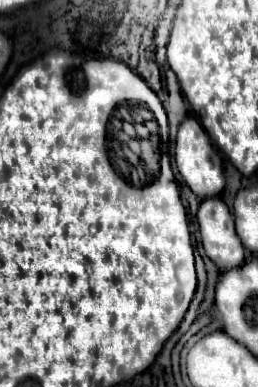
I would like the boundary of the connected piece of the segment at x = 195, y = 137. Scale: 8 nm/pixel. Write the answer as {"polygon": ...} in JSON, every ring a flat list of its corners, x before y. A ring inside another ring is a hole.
{"polygon":[[186,117,178,129,178,137,176,137,176,167,184,179,184,183,200,197,210,197,210,195,220,195,224,189,224,173,222,173,222,157,218,153,218,149,212,145,208,133,204,131,204,127,200,125,200,121,196,117]]}

